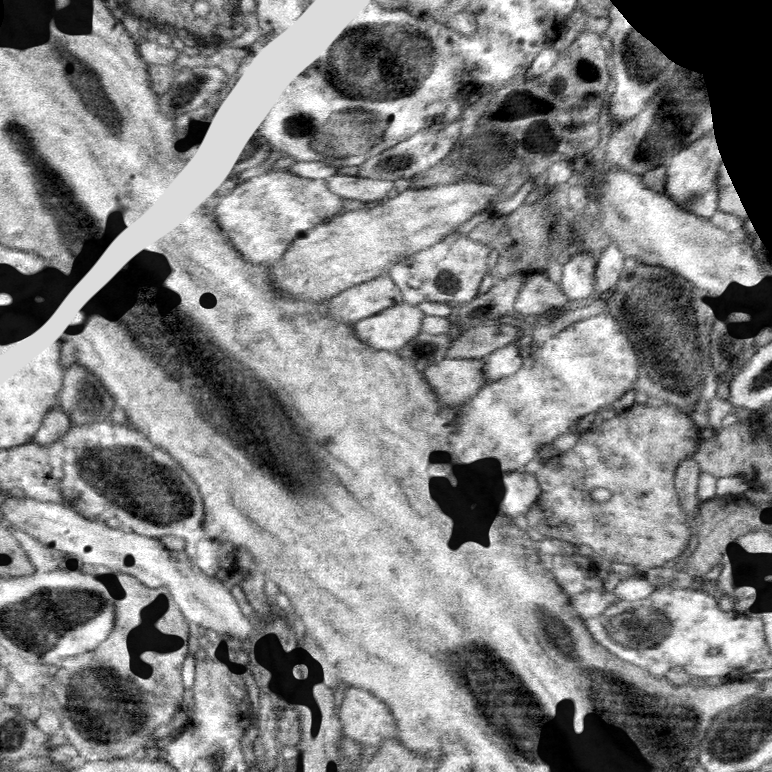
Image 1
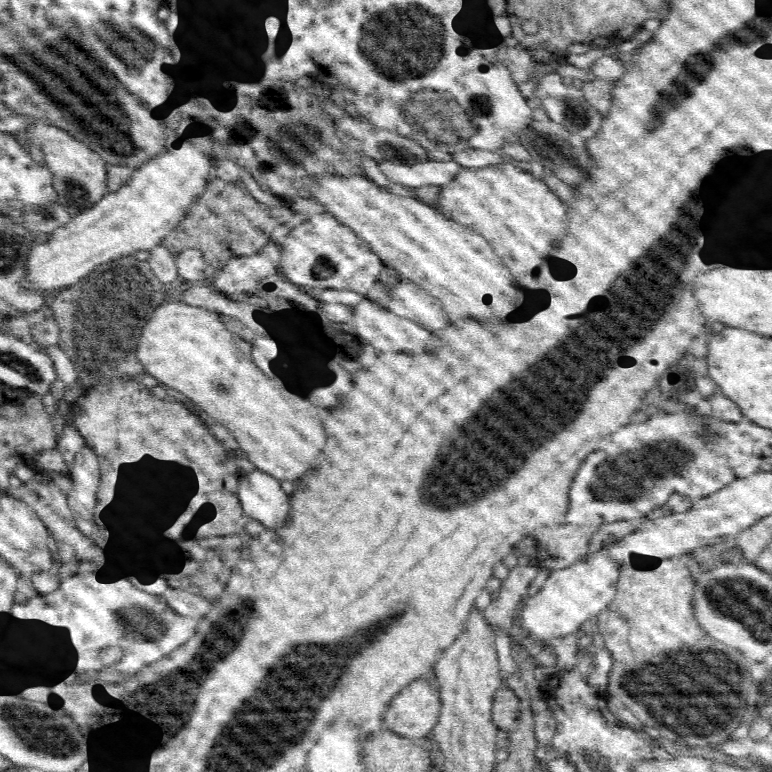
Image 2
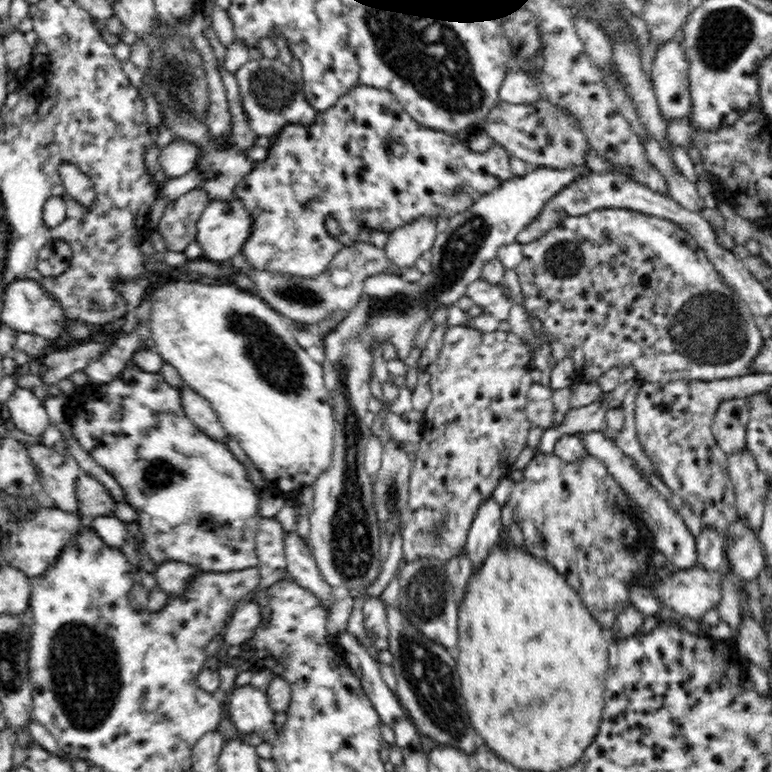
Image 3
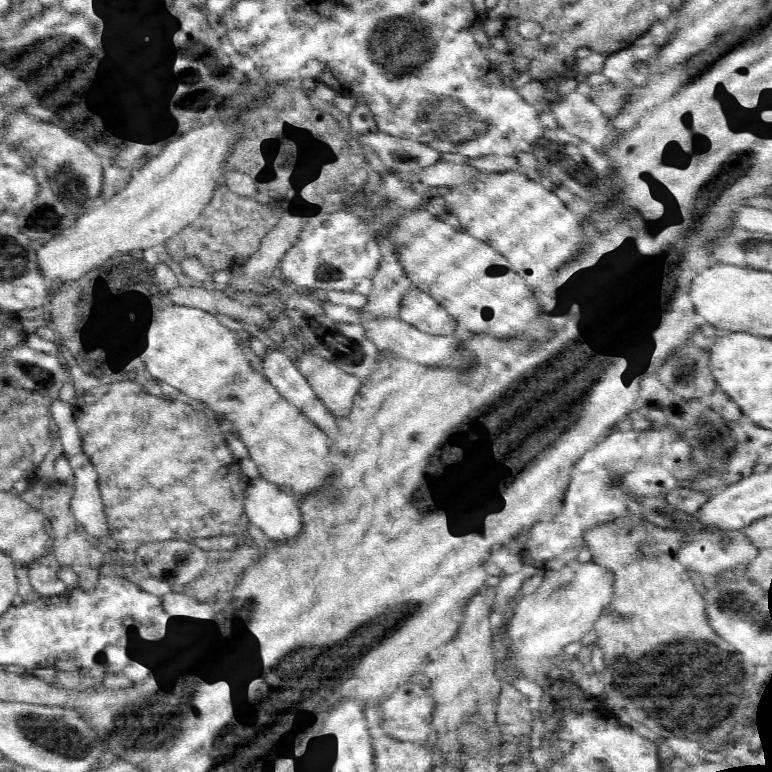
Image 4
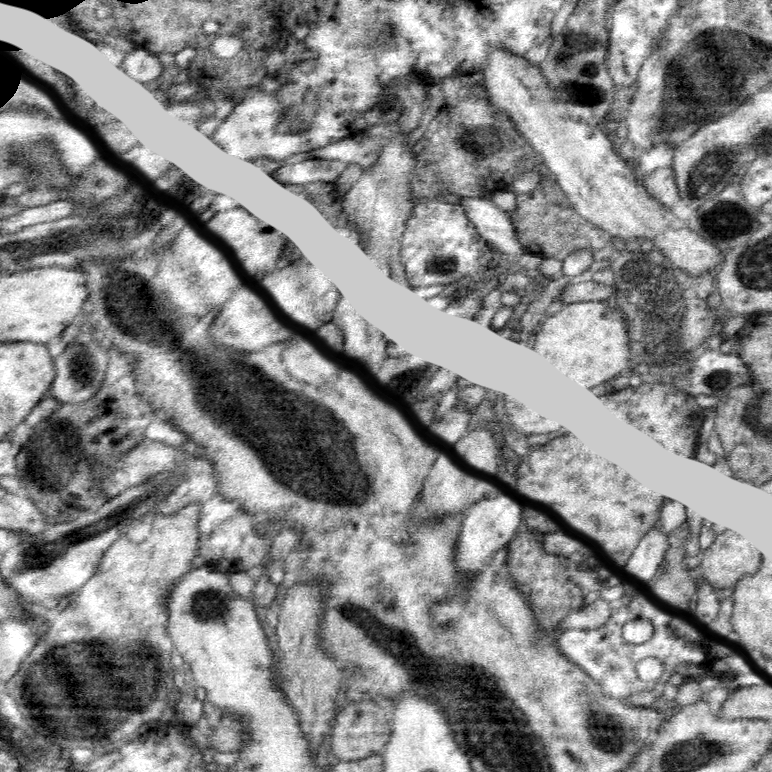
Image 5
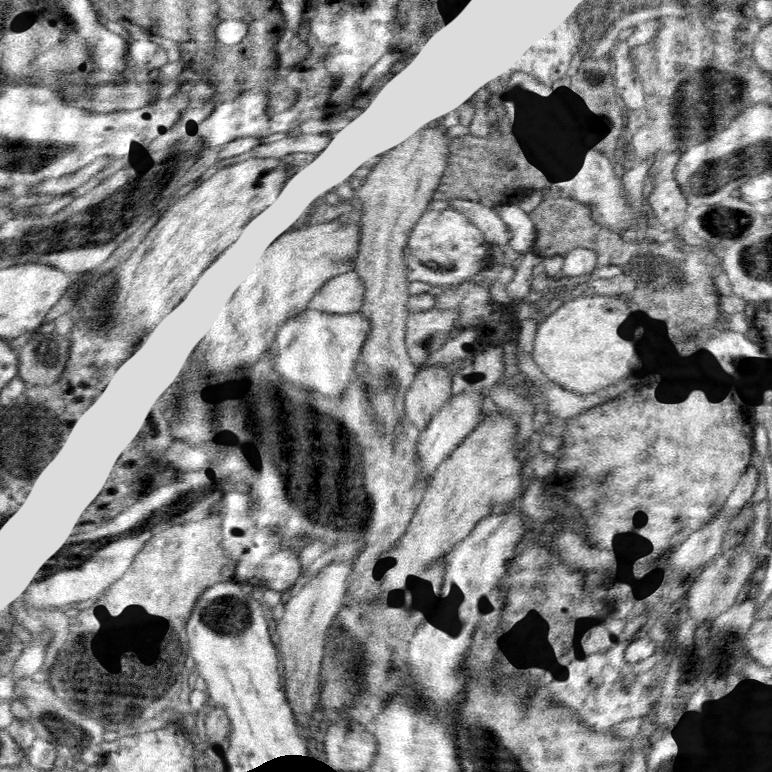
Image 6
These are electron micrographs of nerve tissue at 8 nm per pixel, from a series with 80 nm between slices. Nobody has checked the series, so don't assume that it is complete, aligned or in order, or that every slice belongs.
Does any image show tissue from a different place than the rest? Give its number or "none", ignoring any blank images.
3

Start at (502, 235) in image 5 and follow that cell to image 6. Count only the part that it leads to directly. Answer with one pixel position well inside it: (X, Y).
(485, 218)

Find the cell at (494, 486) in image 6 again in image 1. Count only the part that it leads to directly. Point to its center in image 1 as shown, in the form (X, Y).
(585, 367)

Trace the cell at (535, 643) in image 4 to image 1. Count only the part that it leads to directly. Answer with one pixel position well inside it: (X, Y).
(208, 604)

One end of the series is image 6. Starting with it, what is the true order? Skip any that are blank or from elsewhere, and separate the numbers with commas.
6, 5, 4, 2, 1

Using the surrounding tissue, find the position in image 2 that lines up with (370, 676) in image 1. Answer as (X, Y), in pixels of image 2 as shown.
(412, 666)

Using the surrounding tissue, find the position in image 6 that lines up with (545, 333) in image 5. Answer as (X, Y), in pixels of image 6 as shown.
(550, 331)

